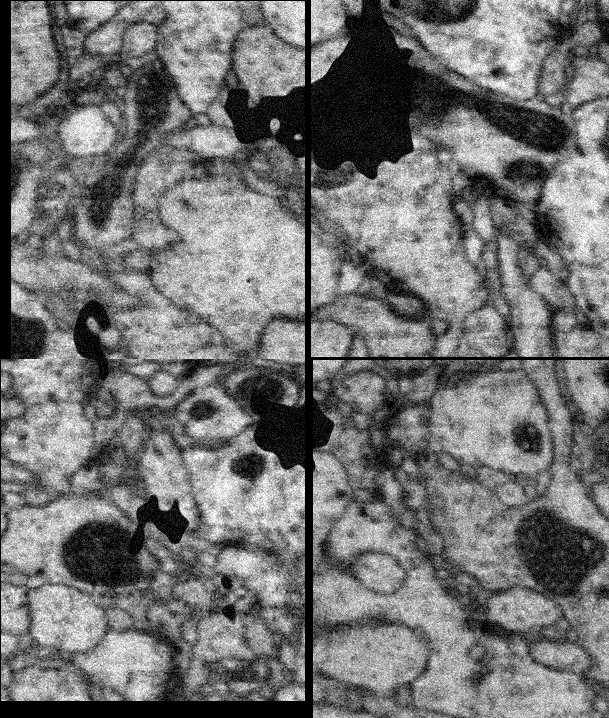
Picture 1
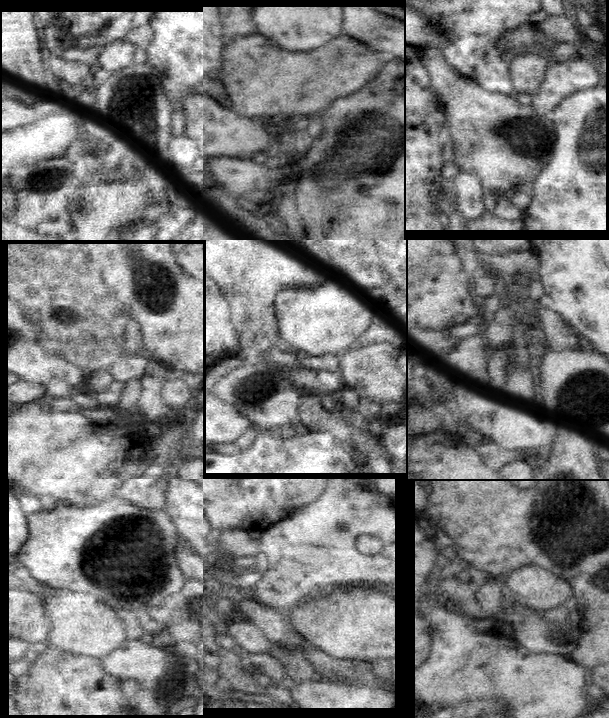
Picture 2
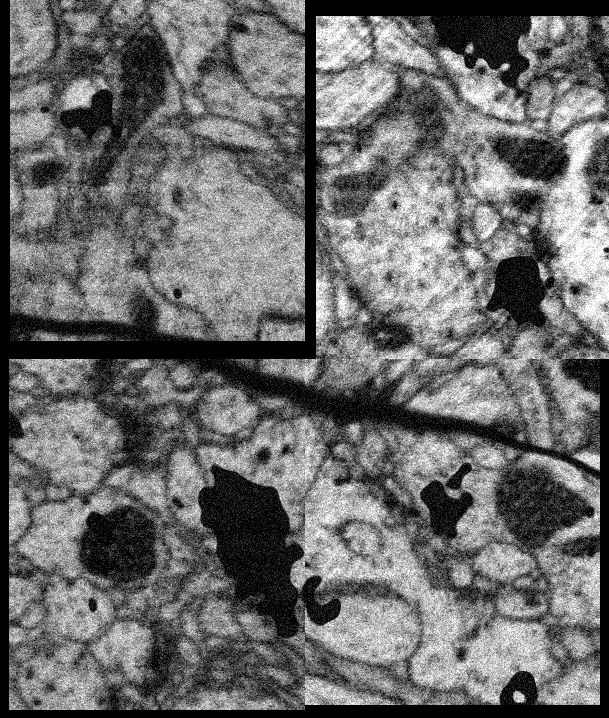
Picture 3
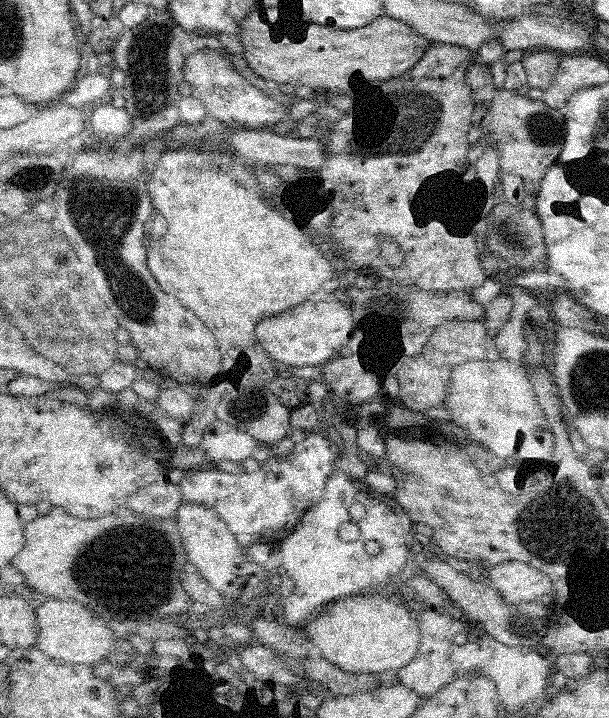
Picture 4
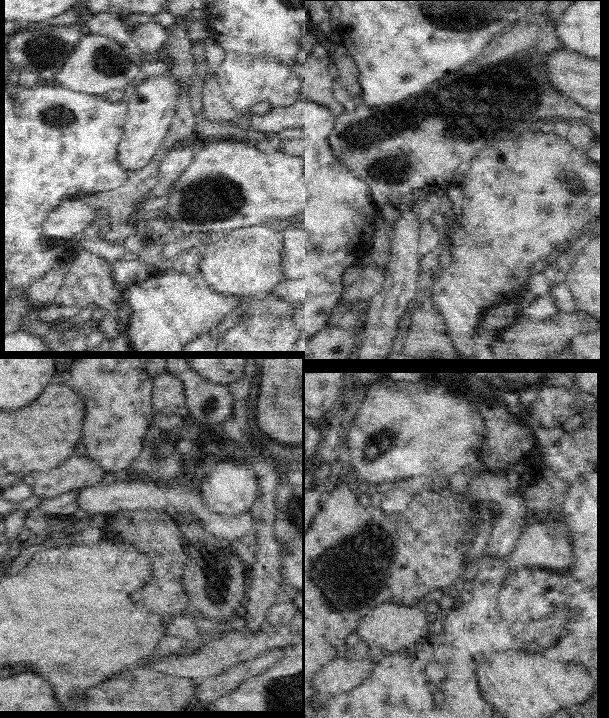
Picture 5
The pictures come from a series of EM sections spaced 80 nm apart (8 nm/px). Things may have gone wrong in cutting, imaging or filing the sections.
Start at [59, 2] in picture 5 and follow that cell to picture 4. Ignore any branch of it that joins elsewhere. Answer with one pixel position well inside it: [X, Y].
[312, 333]

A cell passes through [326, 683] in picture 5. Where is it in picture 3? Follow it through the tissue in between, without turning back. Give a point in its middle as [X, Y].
[509, 602]

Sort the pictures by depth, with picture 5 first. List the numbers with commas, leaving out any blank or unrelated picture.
5, 1, 3, 2, 4

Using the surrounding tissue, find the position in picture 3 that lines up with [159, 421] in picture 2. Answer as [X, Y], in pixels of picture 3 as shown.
[168, 404]

